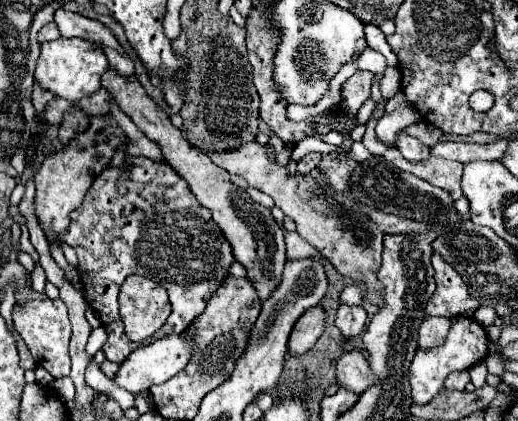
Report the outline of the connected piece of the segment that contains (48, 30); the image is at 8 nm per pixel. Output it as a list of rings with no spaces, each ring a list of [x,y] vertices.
[[[54,23],[44,25],[44,27],[40,29],[40,33],[38,33],[38,41],[40,41],[40,43],[44,43],[44,41],[54,41],[54,39],[58,39],[58,37],[60,37],[60,31],[56,29]]]

